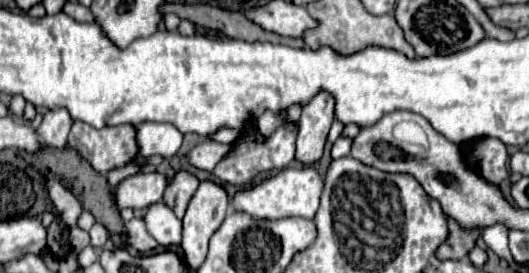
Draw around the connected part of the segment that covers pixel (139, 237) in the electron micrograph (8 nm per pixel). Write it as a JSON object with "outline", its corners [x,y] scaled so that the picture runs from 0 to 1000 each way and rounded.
{"outline":[[[255,795],[244,810],[240,853],[244,853],[244,897],[251,897],[263,927],[278,927],[297,905],[297,883],[278,853],[274,810],[267,795]]]}

